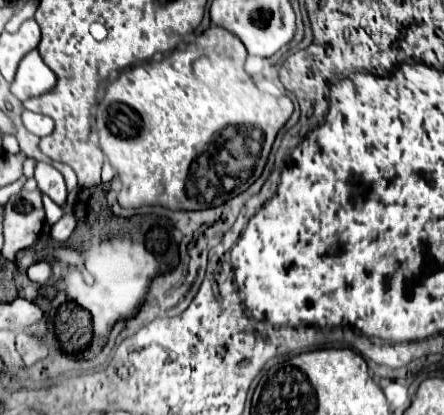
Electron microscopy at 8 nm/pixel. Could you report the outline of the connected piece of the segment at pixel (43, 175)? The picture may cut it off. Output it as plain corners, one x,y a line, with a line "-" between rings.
37,162
35,164
35,180
37,180
41,192
47,194
53,202
57,202
59,206
65,204
65,200
67,200
65,180
63,180
63,176
51,164

